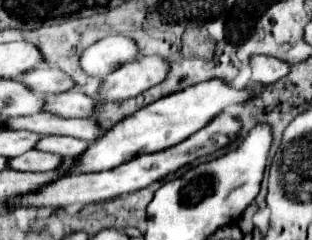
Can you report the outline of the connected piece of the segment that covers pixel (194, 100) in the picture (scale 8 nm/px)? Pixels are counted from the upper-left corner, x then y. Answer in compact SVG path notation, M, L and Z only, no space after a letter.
M204 81L192 87L186 87L184 91L166 95L164 99L158 99L140 111L120 119L116 125L104 131L102 137L92 141L88 149L76 157L74 165L70 167L70 175L74 173L96 173L96 171L106 171L112 167L118 167L120 163L126 163L134 155L140 153L156 153L162 149L168 149L184 139L188 135L196 133L200 127L204 127L216 113L220 113L228 105L242 105L246 99L250 99L262 85L254 85L242 91L236 91L228 87L224 81Z

